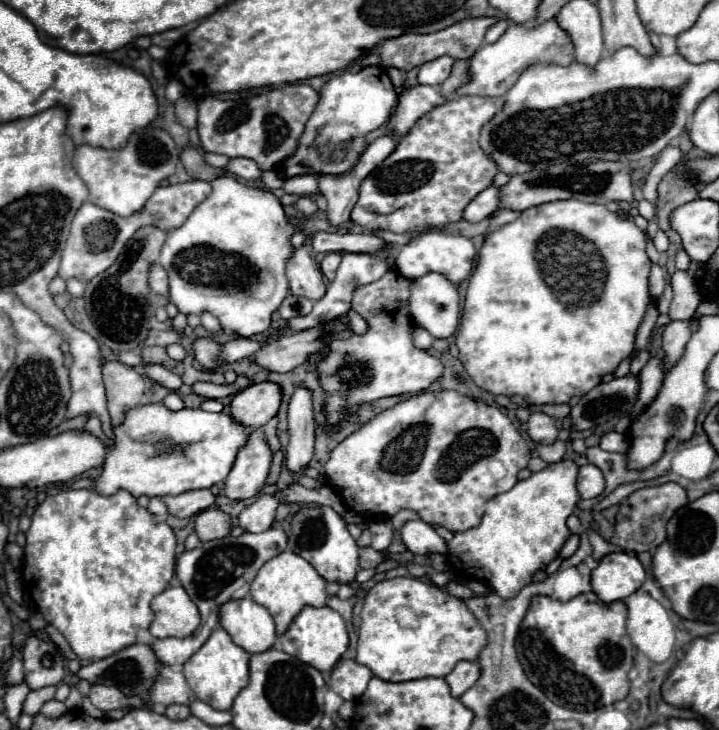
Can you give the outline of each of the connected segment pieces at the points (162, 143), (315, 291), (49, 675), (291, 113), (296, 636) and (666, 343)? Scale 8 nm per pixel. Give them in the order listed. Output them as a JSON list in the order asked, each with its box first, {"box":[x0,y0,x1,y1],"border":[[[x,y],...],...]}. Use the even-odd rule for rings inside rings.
[{"box":[72,127,178,217],"border":[[[150,127],[134,133],[126,149],[106,151],[94,149],[90,145],[80,145],[72,157],[72,167],[88,187],[88,201],[122,217],[140,211],[154,189],[176,171],[176,163],[178,147],[172,137],[160,127]]]},{"box":[286,247,326,301],"border":[[[298,247],[290,265],[286,269],[292,295],[304,295],[310,301],[318,301],[326,295],[324,275],[316,259],[308,253],[306,247]]]},{"box":[22,635,64,691],"border":[[[30,635],[22,647],[24,683],[36,691],[48,685],[58,685],[64,677],[62,657],[52,641],[42,641]]]},{"box":[198,83,320,169],"border":[[[290,83],[260,95],[242,97],[240,103],[234,99],[218,99],[210,93],[198,103],[198,133],[202,149],[226,157],[248,157],[258,161],[260,169],[272,169],[276,163],[294,155],[304,125],[314,113],[318,101],[320,93],[304,83]]]},{"box":[280,607,348,671],"border":[[[304,607],[280,637],[280,649],[298,657],[298,661],[314,665],[318,671],[330,671],[348,649],[348,631],[344,619],[330,607]]]},{"box":[662,321,692,371],"border":[[[670,321],[664,327],[664,333],[662,333],[662,349],[666,353],[666,357],[664,357],[666,371],[670,367],[674,367],[674,363],[682,357],[684,347],[686,347],[690,335],[692,335],[690,323],[692,321]]]}]

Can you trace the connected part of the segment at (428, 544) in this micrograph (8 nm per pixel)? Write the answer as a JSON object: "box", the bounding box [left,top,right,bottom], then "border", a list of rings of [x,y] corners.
{"box":[402,521,448,555],"border":[[[408,521],[402,529],[402,541],[416,555],[448,555],[448,543],[422,521]]]}

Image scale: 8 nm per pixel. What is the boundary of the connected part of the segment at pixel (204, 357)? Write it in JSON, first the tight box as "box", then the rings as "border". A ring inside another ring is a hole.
{"box":[194,337,222,369],"border":[[[212,337],[194,341],[194,349],[196,349],[196,359],[198,359],[200,365],[204,365],[206,369],[218,369],[218,367],[222,365],[222,361],[216,361],[218,345],[214,343]]]}

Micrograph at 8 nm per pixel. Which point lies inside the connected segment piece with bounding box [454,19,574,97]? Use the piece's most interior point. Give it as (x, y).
(494, 69)

